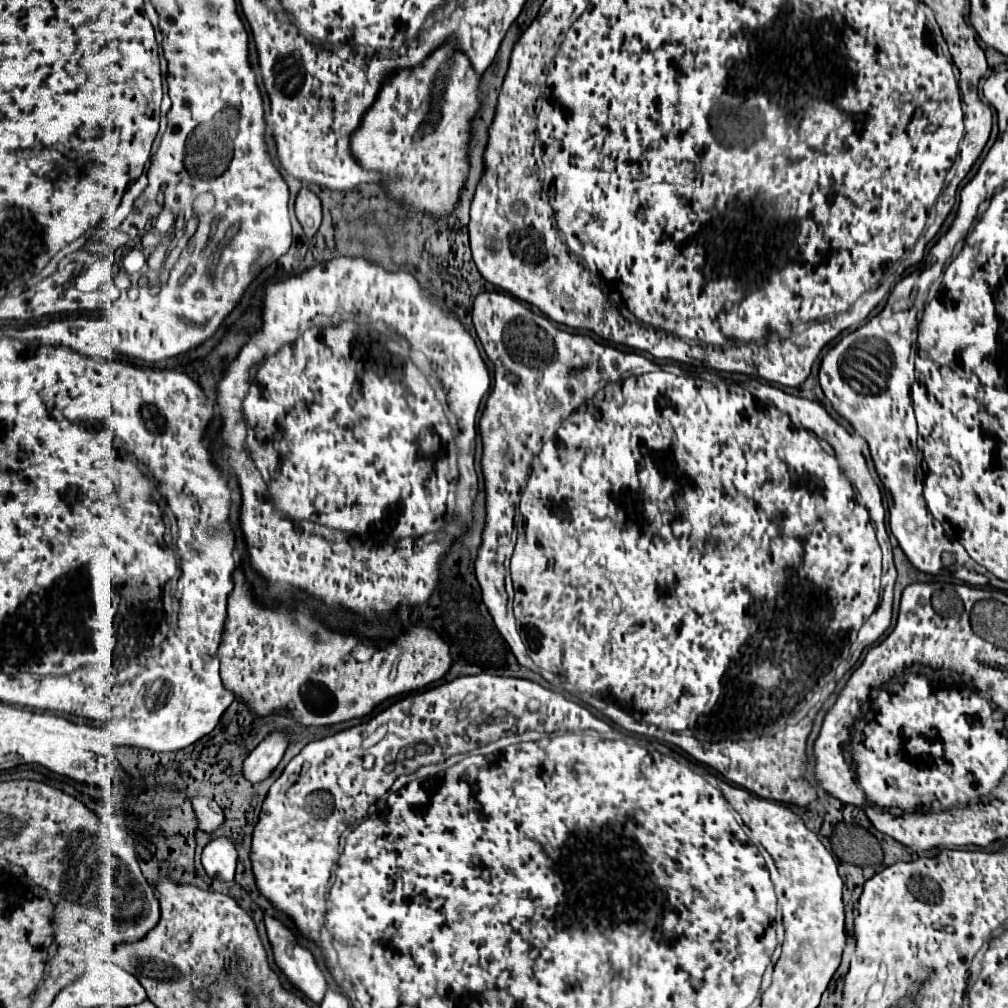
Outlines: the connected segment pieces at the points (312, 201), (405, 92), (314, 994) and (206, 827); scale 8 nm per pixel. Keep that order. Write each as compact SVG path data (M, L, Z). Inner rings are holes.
M302 187L296 197L296 217L306 237L312 239L312 235L318 231L322 221L322 207L320 207L320 199L308 187Z
M450 43L434 51L426 59L426 65L420 65L418 69L404 69L382 85L382 93L378 93L374 109L366 113L360 129L354 131L354 141L350 143L362 165L384 173L388 195L402 201L410 209L426 211L436 217L452 211L468 171L468 121L478 109L478 83L480 79L470 69L466 55L458 53L458 47Z
M266 915L266 929L276 965L300 993L304 993L310 1001L320 1003L326 993L326 977L314 953L300 945L296 935L278 917Z
M198 795L198 797L194 797L192 805L194 805L196 817L198 817L198 825L200 825L202 831L212 833L212 831L216 831L222 825L224 813L222 813L222 809L218 807L216 801L210 801L208 797Z

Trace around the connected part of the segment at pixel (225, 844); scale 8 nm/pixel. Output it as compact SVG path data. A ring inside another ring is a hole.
M220 835L208 841L202 851L202 865L210 877L220 877L222 881L234 879L234 869L238 861L236 843L232 837Z

